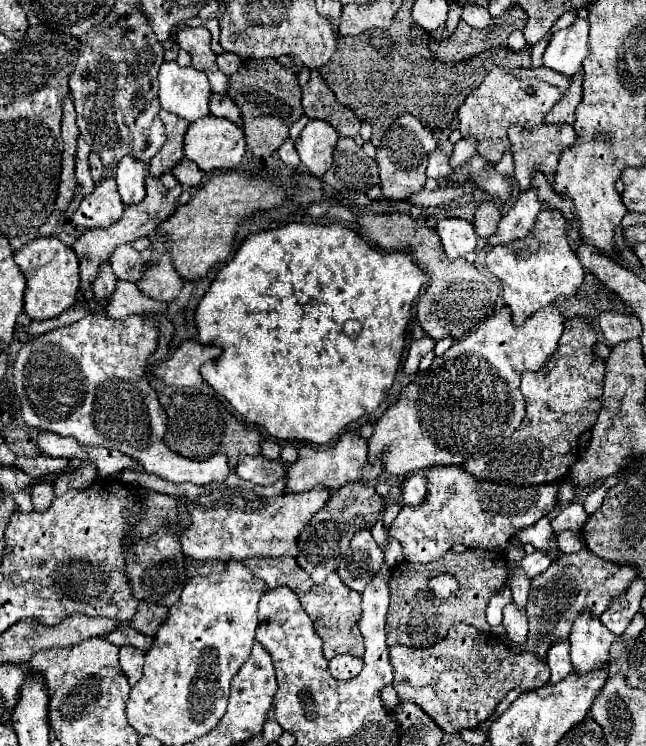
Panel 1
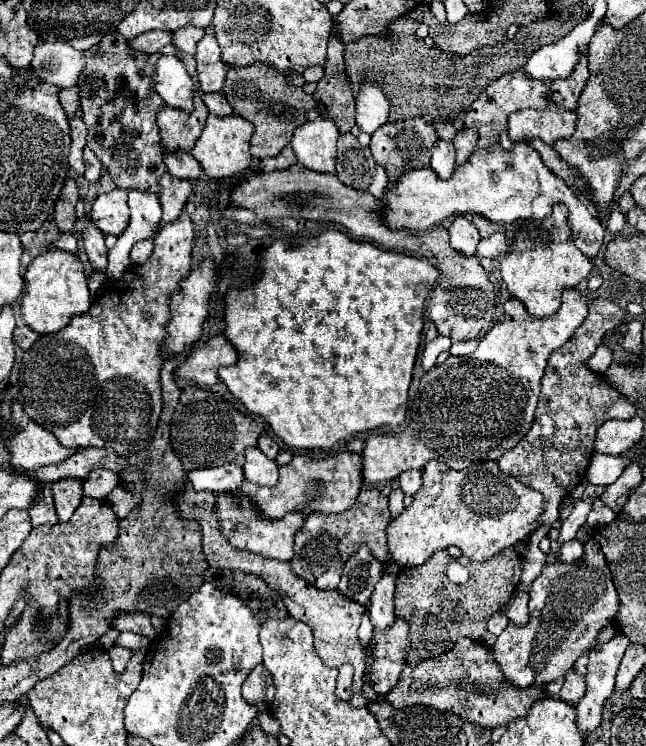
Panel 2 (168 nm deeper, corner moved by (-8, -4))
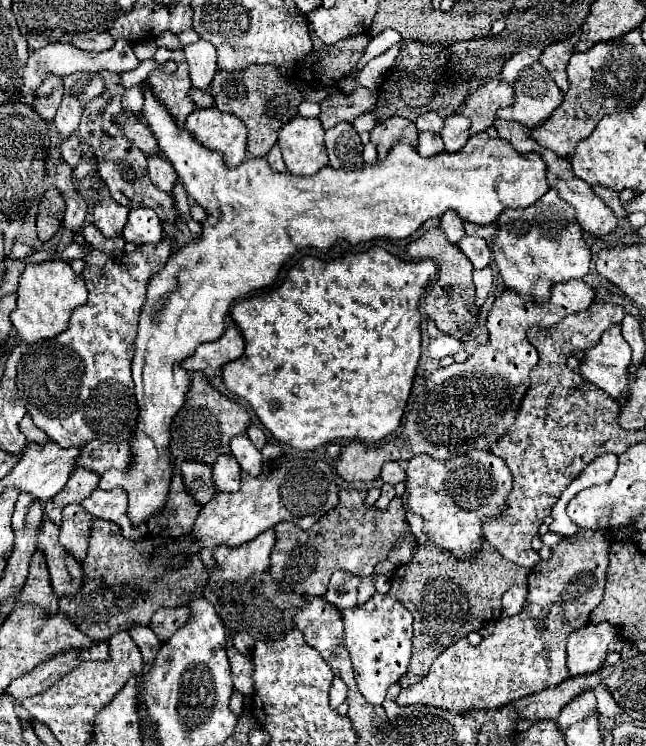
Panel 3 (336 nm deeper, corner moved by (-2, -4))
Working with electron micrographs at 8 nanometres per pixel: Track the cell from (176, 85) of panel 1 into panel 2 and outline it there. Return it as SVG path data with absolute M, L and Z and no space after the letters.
M162 56L156 64L154 72L154 92L160 94L160 98L172 106L186 112L192 112L192 92L194 82L190 74L186 72L184 64L176 56Z

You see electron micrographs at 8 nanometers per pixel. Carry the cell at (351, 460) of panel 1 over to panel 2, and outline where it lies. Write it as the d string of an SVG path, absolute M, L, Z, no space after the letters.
M342 452L338 456L326 458L326 460L312 460L306 454L296 454L290 464L280 466L280 480L272 488L256 486L248 480L242 482L242 488L238 488L236 498L250 498L260 516L268 520L278 520L288 512L324 512L324 514L336 514L352 508L356 502L356 496L360 492L362 484L362 472L360 472L360 454Z

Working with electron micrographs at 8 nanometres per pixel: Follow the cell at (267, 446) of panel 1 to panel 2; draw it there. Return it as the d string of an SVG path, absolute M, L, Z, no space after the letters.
M262 434L262 436L260 436L260 440L258 440L258 448L260 448L268 458L276 458L276 454L280 452L278 442L276 442L276 440L272 440L272 438L270 438L270 436L266 436L266 434Z

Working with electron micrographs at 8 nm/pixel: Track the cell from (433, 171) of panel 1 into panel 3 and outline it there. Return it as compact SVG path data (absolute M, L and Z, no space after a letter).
M420 132L420 138L418 138L418 152L424 156L424 158L430 158L430 156L438 156L440 152L444 152L444 142L438 134L432 134L432 132Z

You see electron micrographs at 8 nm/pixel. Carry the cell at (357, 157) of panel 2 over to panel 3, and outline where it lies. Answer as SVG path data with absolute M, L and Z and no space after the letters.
M342 122L326 130L326 148L330 166L336 170L360 170L364 166L360 136L352 124Z

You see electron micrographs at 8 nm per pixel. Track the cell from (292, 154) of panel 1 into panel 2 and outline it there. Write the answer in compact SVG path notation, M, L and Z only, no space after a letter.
M286 146L286 148L276 156L276 168L278 168L278 170L284 170L284 168L290 168L292 164L296 164L296 156L294 156L292 148Z

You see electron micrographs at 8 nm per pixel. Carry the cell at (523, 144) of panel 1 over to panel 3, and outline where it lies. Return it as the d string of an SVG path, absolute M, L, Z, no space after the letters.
M534 64L522 72L522 76L514 82L514 92L514 106L498 110L498 118L516 120L528 128L542 126L564 100L562 92L542 64Z

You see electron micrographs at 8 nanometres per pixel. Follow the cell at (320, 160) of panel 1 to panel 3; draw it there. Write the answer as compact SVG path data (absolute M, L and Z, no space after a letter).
M296 116L290 122L286 122L278 130L278 146L282 148L286 168L292 174L312 176L312 174L320 172L328 164L328 152L326 152L326 146L324 146L324 128L322 128L318 118Z

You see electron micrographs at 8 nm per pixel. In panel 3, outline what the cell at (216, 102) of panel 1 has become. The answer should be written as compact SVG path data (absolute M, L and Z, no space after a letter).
M192 88L192 90L190 90L190 96L192 96L192 100L194 100L194 104L196 104L198 108L212 108L212 106L214 106L214 98L210 96L210 92Z

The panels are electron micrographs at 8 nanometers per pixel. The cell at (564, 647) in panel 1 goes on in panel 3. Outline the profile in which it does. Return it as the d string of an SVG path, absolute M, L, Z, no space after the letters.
M584 690L562 708L562 712L558 716L558 726L562 730L566 730L566 726L590 716L590 712L596 712L596 698L594 698L592 690Z

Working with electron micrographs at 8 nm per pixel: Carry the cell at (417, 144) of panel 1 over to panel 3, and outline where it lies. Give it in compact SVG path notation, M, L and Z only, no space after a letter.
M394 116L372 128L370 142L376 146L378 158L386 158L392 144L396 144L396 142L406 142L412 148L418 148L418 130L416 130L414 122Z

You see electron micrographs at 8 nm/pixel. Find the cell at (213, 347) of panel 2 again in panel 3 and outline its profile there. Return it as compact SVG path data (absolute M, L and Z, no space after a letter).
M228 324L220 340L200 344L196 352L182 362L182 366L188 372L202 372L204 376L216 376L224 364L240 358L242 352L244 352L242 334L234 324Z

